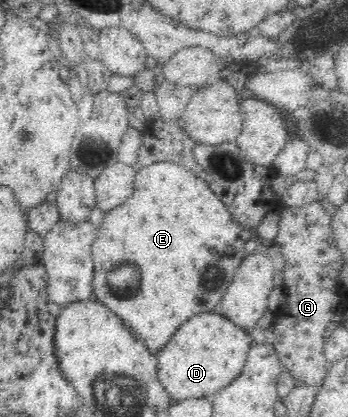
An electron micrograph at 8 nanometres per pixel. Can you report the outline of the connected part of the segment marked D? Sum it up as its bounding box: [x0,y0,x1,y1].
[154,315,254,401]

